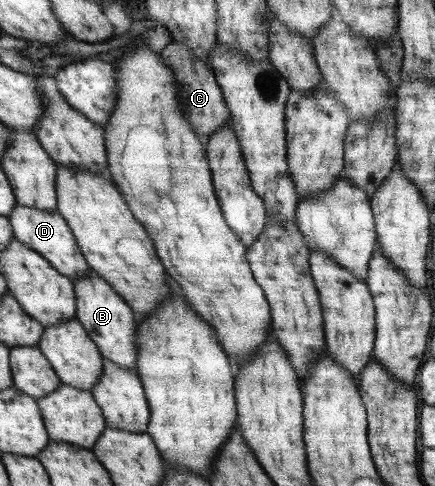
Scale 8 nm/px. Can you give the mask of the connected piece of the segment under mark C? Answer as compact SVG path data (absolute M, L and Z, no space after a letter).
M170 41L160 52L160 62L172 73L174 79L174 95L178 110L205 150L209 138L230 121L230 113L222 91L207 63L194 56L184 45Z

